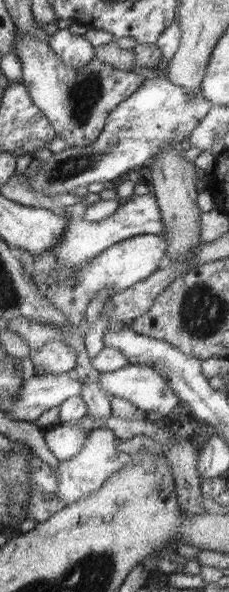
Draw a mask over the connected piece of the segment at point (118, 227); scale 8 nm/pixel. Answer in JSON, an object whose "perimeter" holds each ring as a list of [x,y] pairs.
{"perimeter":[[[152,192],[144,195],[132,195],[126,200],[120,201],[116,211],[99,222],[90,222],[87,219],[70,219],[67,227],[59,241],[50,249],[50,252],[44,254],[28,254],[24,249],[18,249],[18,259],[20,263],[27,268],[28,272],[34,276],[38,283],[46,285],[48,277],[54,271],[60,269],[79,268],[86,264],[89,260],[96,258],[104,252],[104,250],[114,246],[118,242],[132,238],[134,236],[142,236],[145,234],[163,234],[163,224],[160,216],[160,209],[157,205],[156,197]]]}

